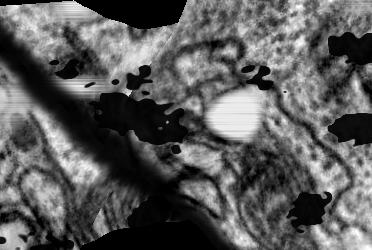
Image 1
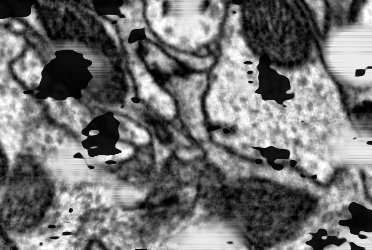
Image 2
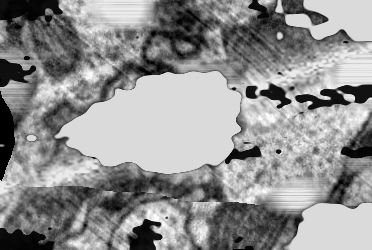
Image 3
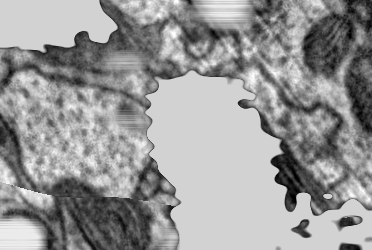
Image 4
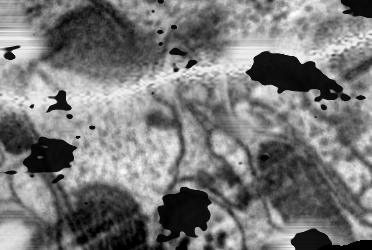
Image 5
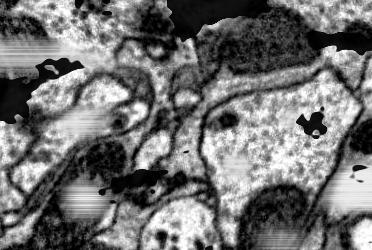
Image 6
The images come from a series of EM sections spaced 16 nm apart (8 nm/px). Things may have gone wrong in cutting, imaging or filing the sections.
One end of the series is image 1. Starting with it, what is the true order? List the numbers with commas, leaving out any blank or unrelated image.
1, 2, 5, 6, 3, 4

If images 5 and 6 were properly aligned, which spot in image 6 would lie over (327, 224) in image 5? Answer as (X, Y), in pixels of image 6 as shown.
(55, 225)

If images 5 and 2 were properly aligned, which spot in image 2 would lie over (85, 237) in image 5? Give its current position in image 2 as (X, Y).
(301, 15)

